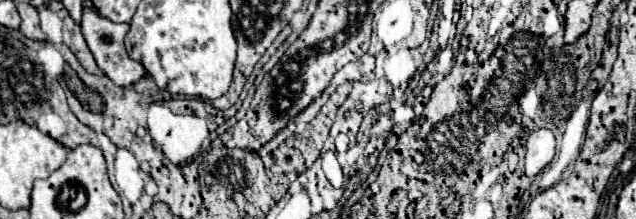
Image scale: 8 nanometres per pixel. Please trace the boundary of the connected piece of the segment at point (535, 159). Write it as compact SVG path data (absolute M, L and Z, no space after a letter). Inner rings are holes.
M535 129L527 139L525 175L535 177L555 155L555 137L549 129Z

